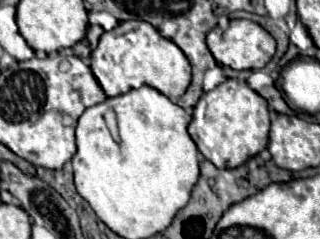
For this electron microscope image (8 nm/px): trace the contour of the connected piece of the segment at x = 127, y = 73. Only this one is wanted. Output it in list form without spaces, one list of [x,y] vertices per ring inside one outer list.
[[[126,20],[114,30],[104,32],[98,48],[90,54],[90,68],[110,98],[148,84],[176,102],[190,86],[190,62],[184,52],[144,20]]]

